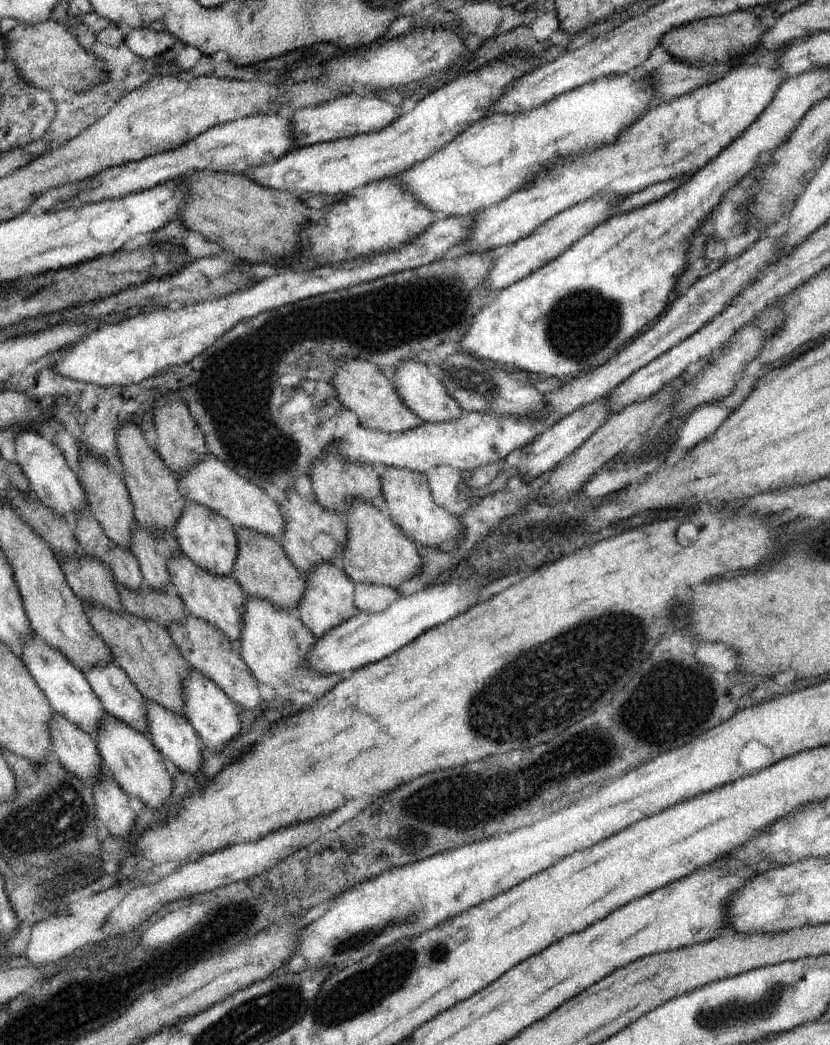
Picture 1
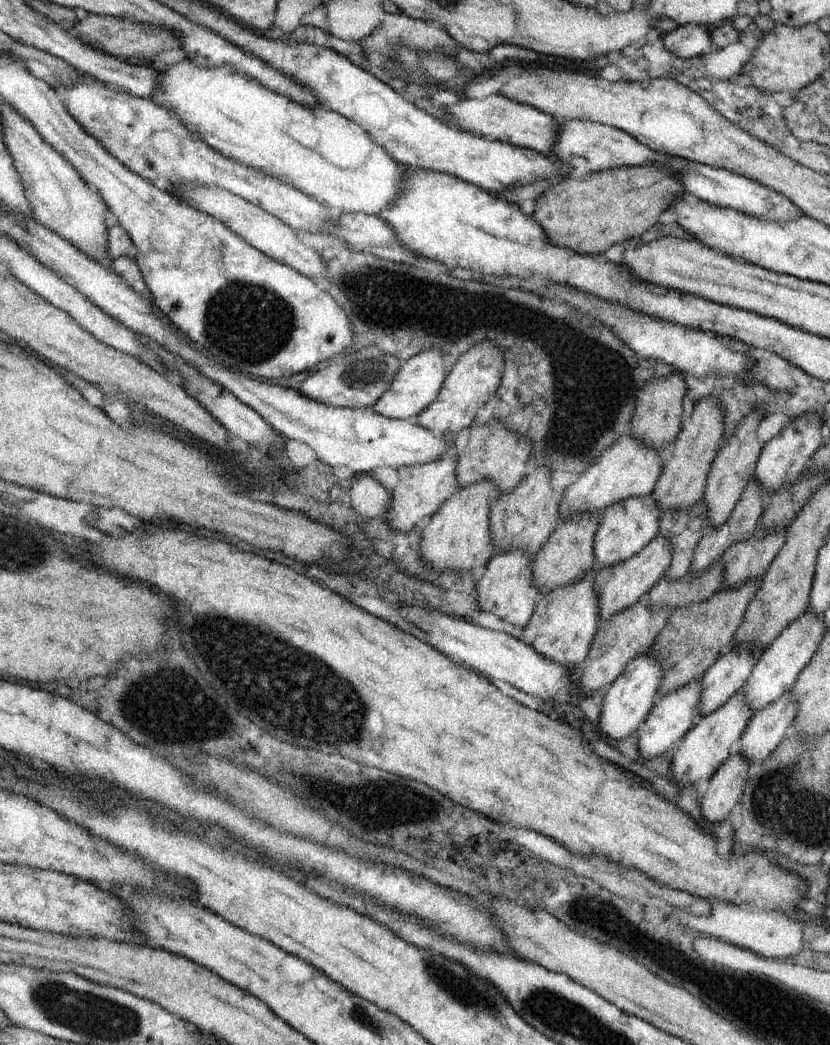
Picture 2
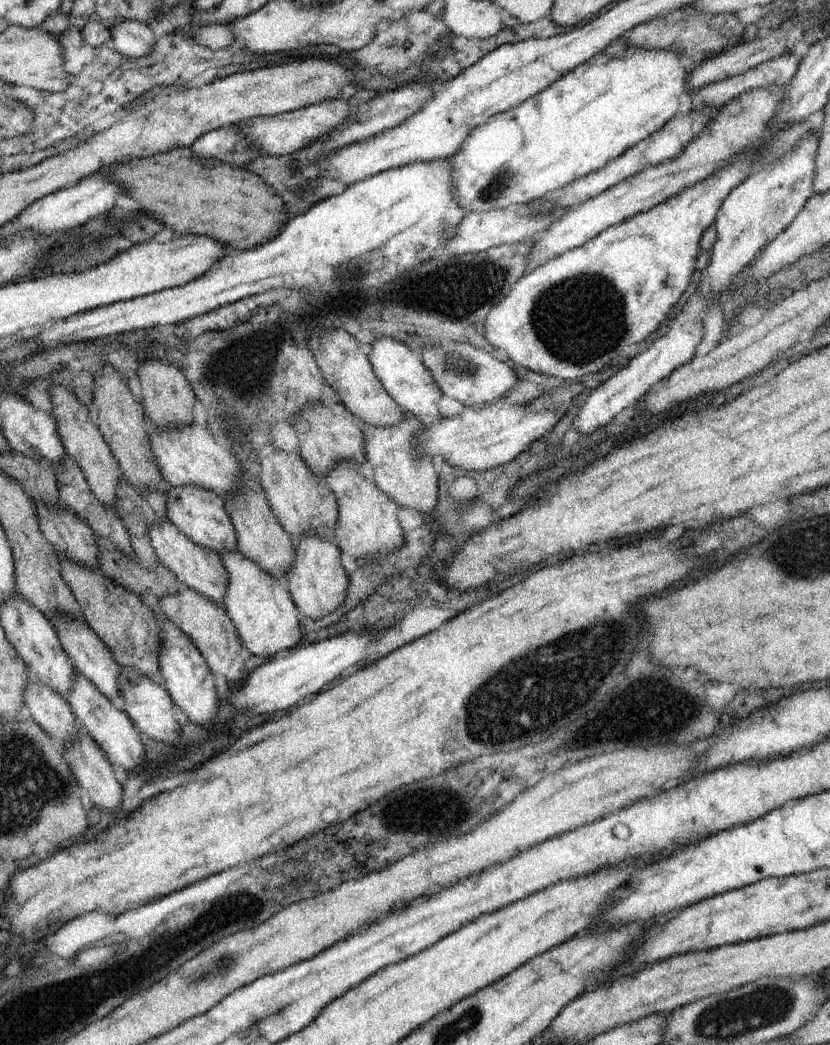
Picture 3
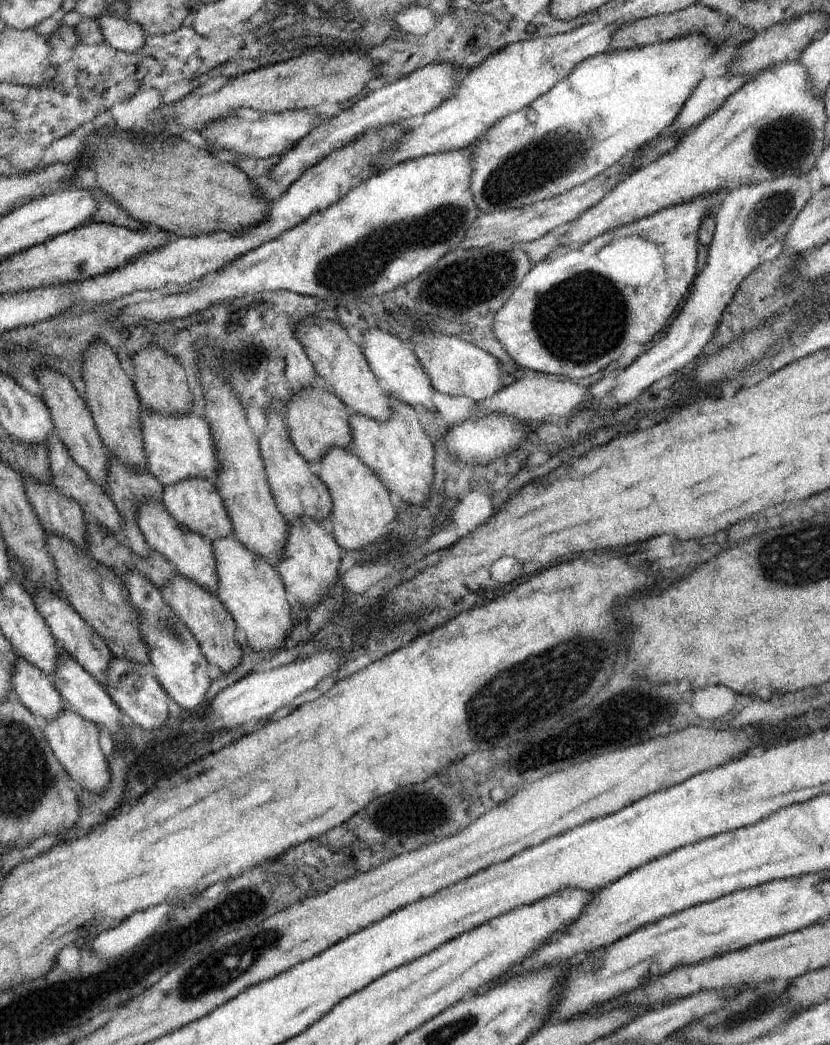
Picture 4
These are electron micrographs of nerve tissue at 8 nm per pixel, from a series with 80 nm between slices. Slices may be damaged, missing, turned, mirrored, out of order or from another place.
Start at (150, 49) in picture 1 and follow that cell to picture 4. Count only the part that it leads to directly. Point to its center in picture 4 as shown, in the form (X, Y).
(119, 33)

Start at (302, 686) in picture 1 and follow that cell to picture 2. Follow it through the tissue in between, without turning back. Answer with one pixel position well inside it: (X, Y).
(561, 629)

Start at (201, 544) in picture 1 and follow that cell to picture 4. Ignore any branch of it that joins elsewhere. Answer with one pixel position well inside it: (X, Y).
(195, 503)

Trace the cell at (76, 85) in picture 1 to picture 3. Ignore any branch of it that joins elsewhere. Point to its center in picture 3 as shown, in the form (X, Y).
(23, 57)

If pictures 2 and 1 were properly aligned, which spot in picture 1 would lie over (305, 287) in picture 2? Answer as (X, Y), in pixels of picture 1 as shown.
(524, 287)

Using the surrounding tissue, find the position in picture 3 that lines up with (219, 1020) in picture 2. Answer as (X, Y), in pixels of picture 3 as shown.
(610, 1020)

